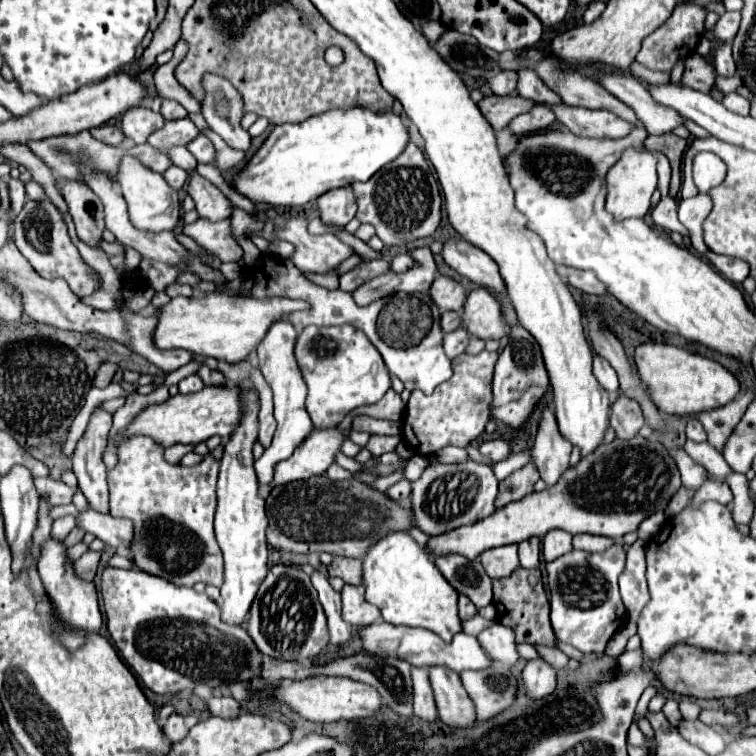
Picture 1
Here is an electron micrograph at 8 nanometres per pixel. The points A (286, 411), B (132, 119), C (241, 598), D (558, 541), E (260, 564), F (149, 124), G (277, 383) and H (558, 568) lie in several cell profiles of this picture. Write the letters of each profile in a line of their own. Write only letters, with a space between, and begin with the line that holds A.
A G
B F
C E
D
H

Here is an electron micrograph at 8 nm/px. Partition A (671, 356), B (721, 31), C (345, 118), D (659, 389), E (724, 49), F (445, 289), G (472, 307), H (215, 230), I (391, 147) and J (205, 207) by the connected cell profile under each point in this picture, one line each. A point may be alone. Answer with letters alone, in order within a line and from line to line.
A D
B
C I
E
F
G
H
J

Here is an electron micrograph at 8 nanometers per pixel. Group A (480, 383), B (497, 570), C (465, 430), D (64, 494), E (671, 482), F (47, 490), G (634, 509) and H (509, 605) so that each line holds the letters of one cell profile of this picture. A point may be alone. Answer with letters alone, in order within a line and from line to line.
A C
B
D F
E G
H

